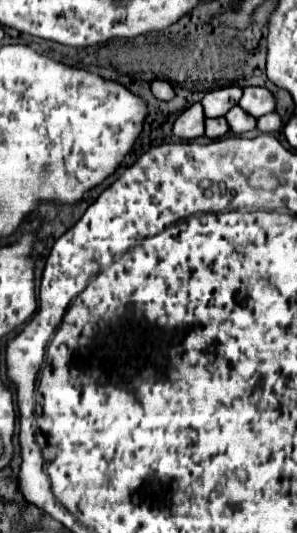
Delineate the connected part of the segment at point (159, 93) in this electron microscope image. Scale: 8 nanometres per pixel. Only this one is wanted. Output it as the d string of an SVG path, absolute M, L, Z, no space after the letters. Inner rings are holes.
M153 80L151 82L151 92L159 100L171 100L175 96L175 92L173 92L173 88L167 80Z

